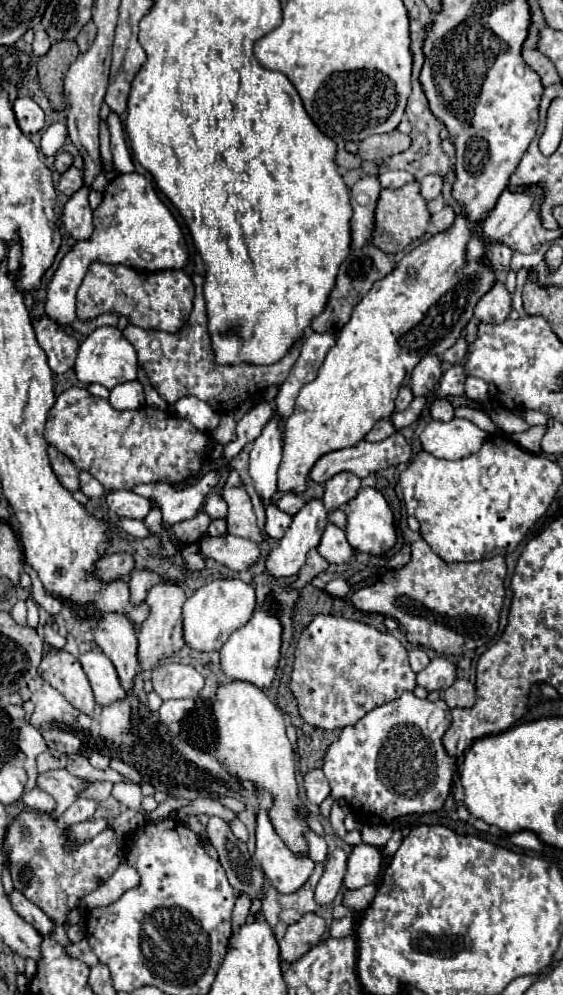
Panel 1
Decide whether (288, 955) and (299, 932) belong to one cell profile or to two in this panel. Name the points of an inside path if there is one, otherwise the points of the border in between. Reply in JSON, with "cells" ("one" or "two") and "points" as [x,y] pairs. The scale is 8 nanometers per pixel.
{"cells":"one","points":[[288,942]]}

